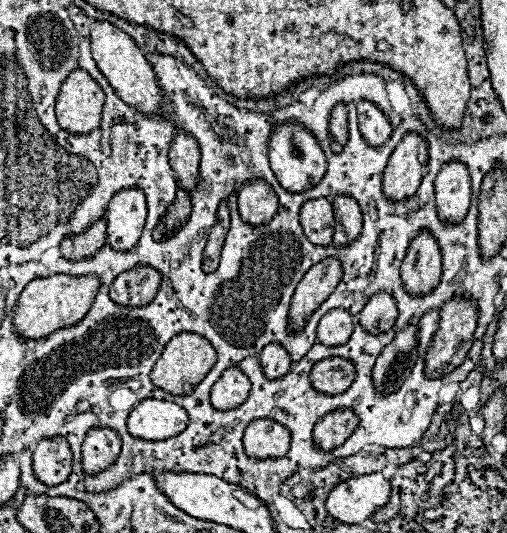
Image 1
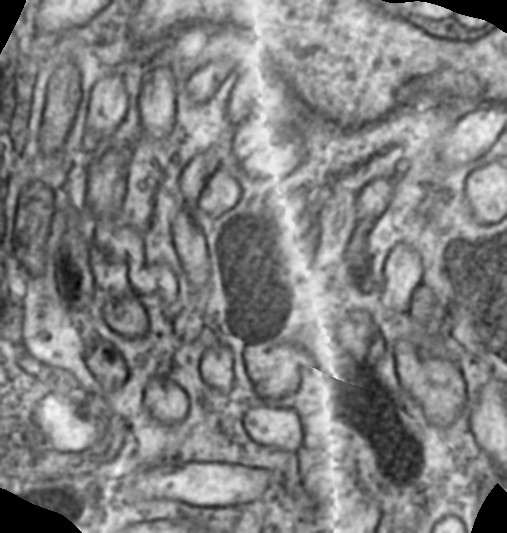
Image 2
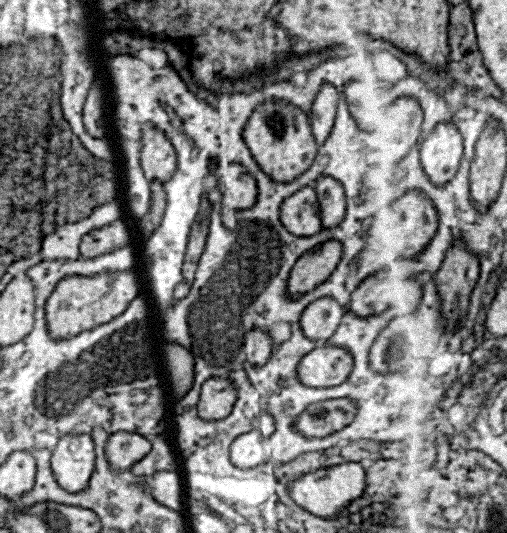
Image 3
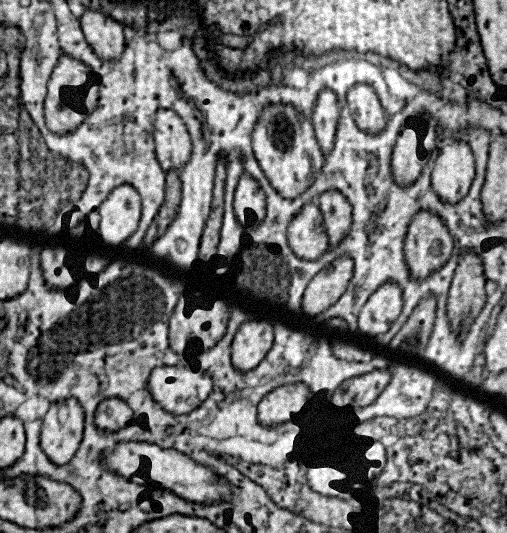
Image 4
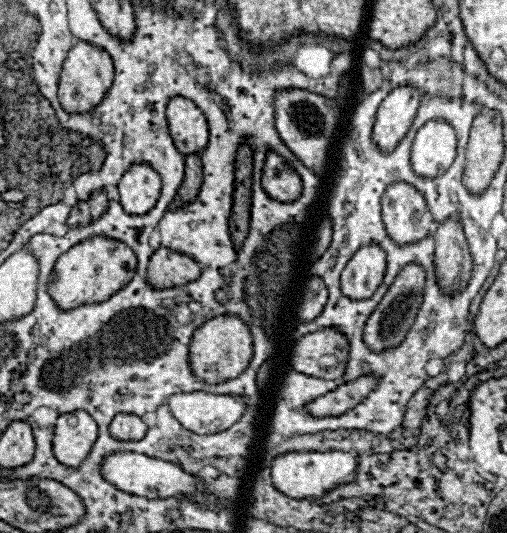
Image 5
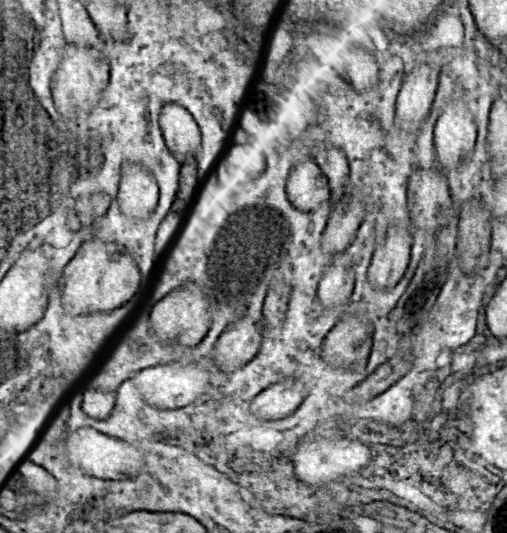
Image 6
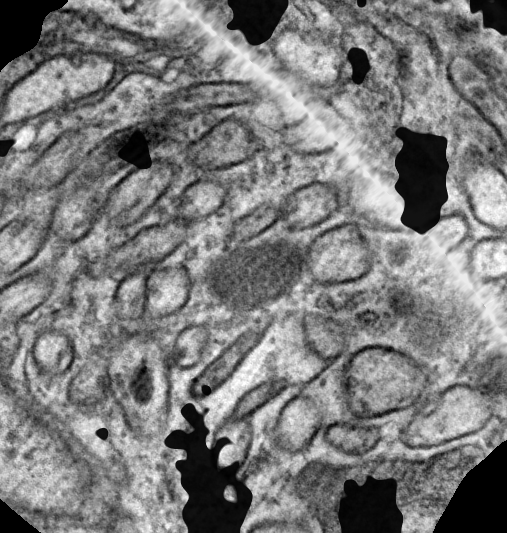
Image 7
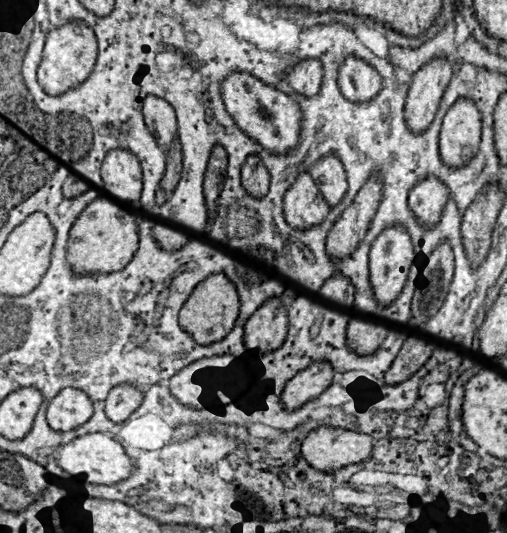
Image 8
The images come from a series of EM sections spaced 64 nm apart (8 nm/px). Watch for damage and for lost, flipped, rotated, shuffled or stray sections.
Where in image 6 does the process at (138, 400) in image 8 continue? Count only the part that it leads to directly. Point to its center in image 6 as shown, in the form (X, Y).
(99, 405)

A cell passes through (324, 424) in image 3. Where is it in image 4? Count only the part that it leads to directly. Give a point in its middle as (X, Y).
(360, 393)

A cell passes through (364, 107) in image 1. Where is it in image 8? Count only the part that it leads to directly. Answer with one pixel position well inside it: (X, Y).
(358, 81)

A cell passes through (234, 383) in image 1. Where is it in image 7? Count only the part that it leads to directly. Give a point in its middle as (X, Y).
(311, 204)

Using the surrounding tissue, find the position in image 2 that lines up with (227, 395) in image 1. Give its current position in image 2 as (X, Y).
(219, 381)

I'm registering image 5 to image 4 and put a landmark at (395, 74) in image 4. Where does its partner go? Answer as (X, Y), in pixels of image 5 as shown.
(375, 60)

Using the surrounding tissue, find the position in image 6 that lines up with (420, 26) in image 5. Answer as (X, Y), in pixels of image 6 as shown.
(430, 16)

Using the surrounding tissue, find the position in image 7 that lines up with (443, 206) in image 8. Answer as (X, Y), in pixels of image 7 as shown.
(60, 209)

